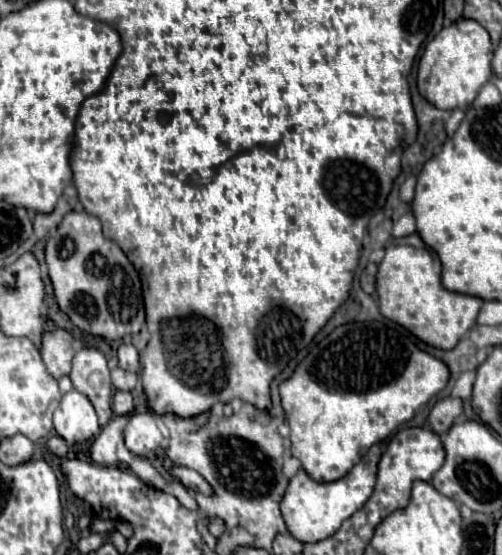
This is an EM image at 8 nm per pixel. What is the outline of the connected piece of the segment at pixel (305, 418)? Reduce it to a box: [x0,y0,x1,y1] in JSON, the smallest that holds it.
[279,320,447,480]

